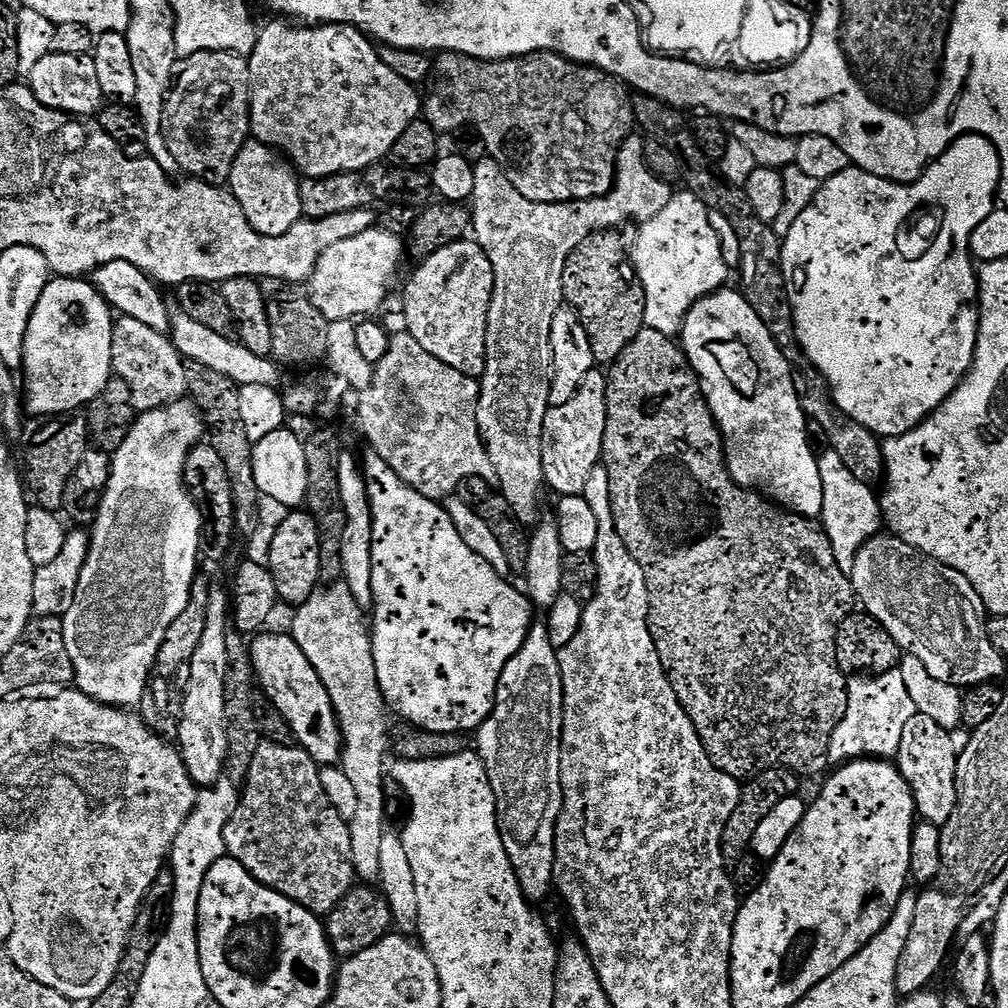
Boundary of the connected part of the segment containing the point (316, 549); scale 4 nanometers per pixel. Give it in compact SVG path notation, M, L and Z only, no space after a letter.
M292 510L276 528L268 544L266 567L274 578L277 597L291 606L307 602L320 584L320 531L306 510Z

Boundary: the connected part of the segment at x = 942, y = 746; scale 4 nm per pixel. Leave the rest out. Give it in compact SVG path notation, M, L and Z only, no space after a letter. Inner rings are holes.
M917 713L906 722L896 755L896 765L915 799L919 817L928 824L943 827L957 808L957 758L953 733L929 718Z

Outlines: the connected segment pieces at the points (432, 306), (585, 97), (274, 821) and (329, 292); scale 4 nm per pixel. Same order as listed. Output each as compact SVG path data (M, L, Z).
M465 238L438 249L415 266L416 273L404 288L406 331L416 339L418 346L422 346L422 350L434 354L438 362L446 362L446 366L454 366L454 370L467 376L483 377L486 370L486 326L494 290L494 270L490 266L490 258L486 258L475 239Z
M446 52L435 61L435 80L436 85L433 86L432 93L429 94L428 100L426 96L422 104L423 119L427 120L440 134L452 132L463 124L477 124L480 128L488 128L488 134L486 134L488 156L506 169L508 181L512 183L514 190L518 190L518 194L522 194L522 198L543 204L571 204L577 200L597 200L599 196L605 196L615 186L616 159L620 153L620 147L634 132L633 97L629 89L615 76L607 76L605 72L591 68L589 64L575 64L556 52L535 52L532 56L514 56L511 60L475 60L469 56L460 56L457 52Z
M263 739L257 748L257 753L254 754L248 780L245 781L240 792L240 803L236 805L234 814L228 823L228 829L224 831L224 847L227 855L238 862L242 862L242 866L246 866L246 870L255 880L261 880L266 887L274 889L275 892L282 893L286 898L290 898L294 902L298 902L306 910L317 914L327 914L333 912L340 905L342 898L347 892L352 891L354 881L356 880L356 871L354 870L352 851L350 850L352 830L349 821L344 820L342 814L338 814L338 810L334 810L334 806L330 806L330 802L322 790L320 769L321 765L316 764L314 758L310 758L310 754L306 754L304 748L299 746L278 746L274 742Z
M374 226L346 242L337 242L330 246L326 254L316 264L312 276L306 282L306 291L312 297L314 306L322 310L329 322L333 320L355 321L357 318L376 314L380 303L388 296L388 283L396 276L400 268L400 259L406 256L406 244L392 232L381 226Z

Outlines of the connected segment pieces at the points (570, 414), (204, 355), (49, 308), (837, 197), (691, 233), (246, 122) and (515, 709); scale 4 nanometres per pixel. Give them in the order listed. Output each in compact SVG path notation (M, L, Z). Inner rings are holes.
M593 370L586 374L582 386L570 402L557 408L549 407L546 422L542 426L542 470L544 483L549 489L556 491L557 497L583 496L586 482L590 474L601 463L604 455L604 435L606 434L606 418L608 417L608 378L603 371Z
M173 311L171 317L170 339L185 361L193 360L210 370L218 370L218 374L230 378L237 386L257 384L276 388L279 385L281 369L269 357L253 354L251 350L246 350L246 346L242 346L239 340L216 334L209 327L202 326L184 312Z
M52 278L49 279L47 286L42 290L42 298L38 298L38 306L34 306L34 314L30 318L30 326L26 330L26 342L24 343L24 388L22 384L22 396L28 399L28 408L36 415L36 418L47 418L50 416L63 416L65 412L75 412L91 405L98 394L106 386L108 380L113 379L112 371L112 326L114 323L114 313L109 308L108 303L102 299L96 287L84 278Z
M962 136L924 169L924 175L911 184L897 184L894 180L878 178L866 170L850 166L842 174L823 181L810 206L806 206L790 234L782 237L780 257L788 285L788 301L792 304L792 317L796 323L796 339L810 363L820 371L824 383L832 393L832 402L855 424L866 426L881 438L901 436L923 424L939 410L952 391L964 381L976 357L978 342L978 301L980 281L978 268L970 251L974 230L990 218L996 207L996 193L1000 191L1000 155L986 136Z
M677 191L658 215L639 225L636 248L634 244L634 263L636 276L644 288L644 323L647 327L673 338L681 335L684 320L693 306L712 292L721 291L727 285L724 283L730 276L730 270L722 258L718 234L714 234L714 226L710 226L709 211L710 209L698 199L695 191Z
M203 52L202 54L183 57L179 61L174 83L168 90L168 99L164 101L162 126L164 127L164 146L170 150L170 154L174 154L176 167L181 173L185 172L183 174L185 177L201 180L203 184L227 185L231 178L231 168L234 166L235 159L238 158L244 144L250 140L252 131L252 79L250 78L247 59L232 52Z
M536 622L528 631L522 650L518 650L518 654L514 654L514 658L510 658L510 662L502 670L492 713L474 736L475 751L486 766L486 774L494 790L496 817L500 823L500 833L504 836L506 854L520 888L524 891L524 897L529 902L546 899L548 891L551 893L554 888L552 875L556 861L556 824L560 821L560 807L564 801L560 785L563 717L564 695L558 649L552 642L547 623Z

